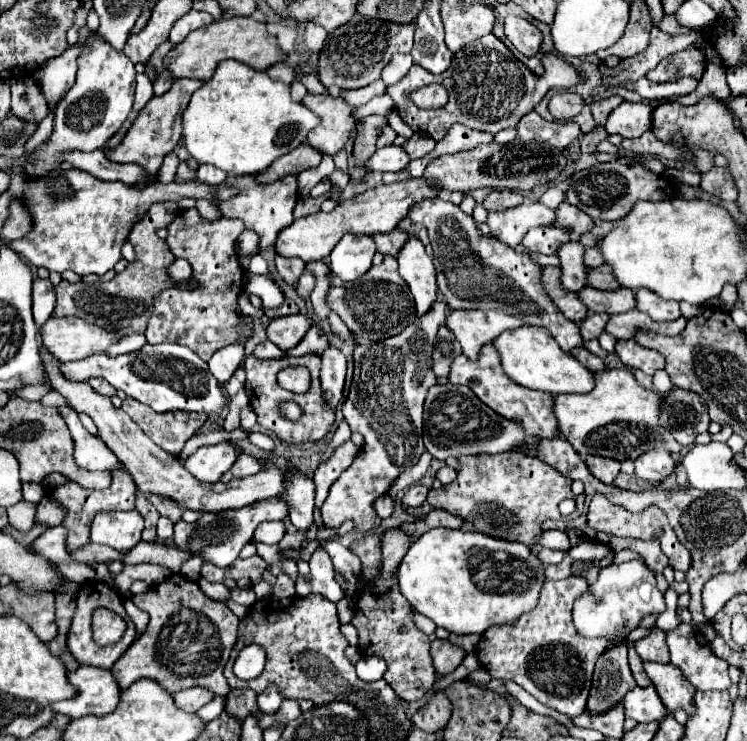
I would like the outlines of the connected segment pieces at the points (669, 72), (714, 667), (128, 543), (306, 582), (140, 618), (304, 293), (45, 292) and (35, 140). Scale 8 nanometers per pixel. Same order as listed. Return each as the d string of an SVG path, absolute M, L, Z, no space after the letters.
M689 46L683 52L671 54L665 60L661 60L657 68L647 74L647 78L657 80L657 82L667 82L667 80L683 78L683 76L693 76L699 80L705 66L707 66L707 58L703 50Z
M679 624L675 630L667 632L667 646L671 652L671 664L677 666L683 676L687 676L687 680L697 688L697 690L727 690L731 686L727 668L729 664L725 664L725 660L717 658L713 654L713 650L709 648L709 644L705 640L703 634L699 634L691 624Z
M137 510L99 512L91 524L91 542L107 544L125 554L141 540L143 516Z
M321 546L311 556L309 566L311 566L309 578L305 578L301 574L297 578L297 596L309 596L313 592L319 592L321 596L329 598L331 602L337 602L345 596L333 576L333 562Z
M131 599L125 600L124 606L128 616L132 619L136 626L137 634L135 640L137 640L147 627L149 622L149 615L137 608Z
M305 269L299 279L299 286L297 288L298 295L307 300L315 287L315 277L307 269Z
M37 278L33 282L33 318L35 324L41 326L49 320L51 312L55 308L55 290L49 280Z
M49 112L49 116L45 116L43 118L43 122L39 124L39 128L37 128L37 132L29 138L29 142L25 144L25 152L27 154L31 154L41 142L45 142L47 138L49 138L49 134L51 134L51 130L53 130L53 114L55 112Z

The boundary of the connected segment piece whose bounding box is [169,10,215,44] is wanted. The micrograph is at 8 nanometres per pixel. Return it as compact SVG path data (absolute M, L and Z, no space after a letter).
M191 10L191 12L187 12L185 16L181 16L181 18L175 22L169 40L171 40L173 44L179 44L179 42L183 42L183 40L189 36L189 32L193 32L193 30L197 30L197 28L203 28L203 26L209 26L211 22L215 22L215 18L213 18L211 14Z

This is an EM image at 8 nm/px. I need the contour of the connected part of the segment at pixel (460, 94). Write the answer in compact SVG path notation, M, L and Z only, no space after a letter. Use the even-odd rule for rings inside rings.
M493 34L481 36L473 44L467 44L465 48L461 48L453 56L451 66L443 74L431 74L425 68L421 68L419 64L413 64L401 82L387 86L387 94L391 94L391 98L395 100L395 108L401 116L401 120L405 124L409 124L415 132L423 132L423 134L431 136L433 140L441 140L447 134L449 126L453 126L453 124L465 124L469 128L491 132L491 134L497 134L505 128L513 128L525 114L529 114L533 110L533 106L545 96L547 90L549 90L547 76L537 78L535 74L531 74L513 56L513 52ZM433 82L441 82L443 86L447 86L447 90L451 94L449 104L445 104L439 110L417 108L407 98L407 94L411 90L423 88Z

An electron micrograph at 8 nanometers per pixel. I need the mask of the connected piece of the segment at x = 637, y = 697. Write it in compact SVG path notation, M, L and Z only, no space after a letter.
M653 686L647 688L633 688L627 696L625 696L625 716L633 718L637 722L653 722L653 720L661 720L661 716L665 716L667 708L661 702L661 698L657 696L657 690Z

